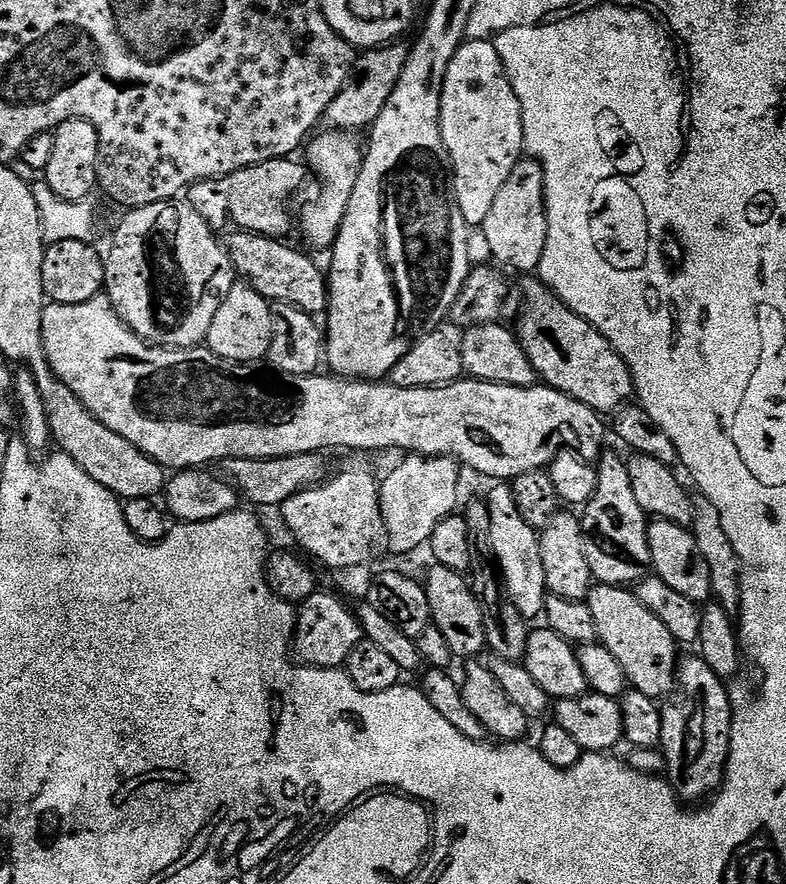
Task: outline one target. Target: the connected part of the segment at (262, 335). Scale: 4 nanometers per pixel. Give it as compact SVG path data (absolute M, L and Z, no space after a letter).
M237 282L230 294L226 294L222 306L218 306L214 322L210 322L206 347L223 360L255 364L267 357L273 334L272 304L262 298L262 294L258 294L258 290L254 290L247 282Z

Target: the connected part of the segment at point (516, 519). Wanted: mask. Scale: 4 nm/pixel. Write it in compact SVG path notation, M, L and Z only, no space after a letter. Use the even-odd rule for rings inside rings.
M496 482L491 485L486 503L490 510L492 538L490 549L500 563L500 572L504 575L502 588L511 604L524 615L525 620L532 622L534 618L543 617L544 603L548 601L549 590L546 582L546 570L542 564L542 550L537 529L531 528L522 518L518 510L518 502L514 500L511 483Z

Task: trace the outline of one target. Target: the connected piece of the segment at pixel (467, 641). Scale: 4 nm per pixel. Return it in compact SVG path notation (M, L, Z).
M433 563L432 569L428 572L428 577L423 577L422 583L426 590L426 598L430 602L430 614L432 624L438 630L442 630L442 635L450 645L453 657L464 659L464 662L471 661L480 651L488 648L486 638L486 626L484 625L484 607L480 605L480 596L470 585L464 581L465 577L461 573L450 570L446 566Z

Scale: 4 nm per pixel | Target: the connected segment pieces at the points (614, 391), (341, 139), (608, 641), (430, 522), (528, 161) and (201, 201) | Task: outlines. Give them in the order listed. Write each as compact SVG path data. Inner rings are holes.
M528 278L524 284L524 309L520 312L518 335L530 366L547 387L557 388L570 398L590 406L601 414L615 414L633 399L632 371L622 358L578 314L574 314L539 279ZM629 399L629 400L628 400Z
M343 130L322 132L307 145L307 148L309 147L308 160L306 159L311 175L315 179L316 176L320 179L320 197L313 204L306 205L301 212L298 212L298 228L304 231L305 238L314 247L328 250L336 243L336 236L340 233L346 206L350 206L350 194L354 194L354 182L358 182L358 174L362 170L364 153L361 141L359 144L353 133Z
M597 583L588 591L586 603L590 606L590 614L594 614L594 630L598 643L606 646L606 650L610 650L614 658L618 658L618 666L622 666L622 672L626 674L629 685L635 691L646 694L646 698L657 702L663 701L663 696L671 697L678 684L678 645L666 622L661 622L657 616L650 614L650 610L642 606L635 591L618 584Z
M408 454L404 461L389 474L380 485L380 513L384 519L383 535L388 536L388 544L396 552L412 552L429 543L438 526L448 516L457 511L456 503L460 500L460 472L462 468L457 461L446 456L417 456Z
M521 158L514 166L514 171L510 174L510 178L506 178L502 190L498 190L498 198L494 198L494 207L491 208L490 214L486 214L486 222L482 225L482 233L484 232L484 240L488 243L488 248L492 251L492 256L497 260L497 265L505 264L508 268L513 268L516 272L528 272L524 274L532 274L537 271L542 262L542 252L546 250L546 234L548 233L548 223L546 222L546 202L544 201L544 175L542 174L542 166L536 160L531 158Z
M292 158L271 160L243 168L234 174L203 180L188 189L187 203L209 222L229 216L237 229L257 232L260 236L287 237L287 232L294 228L294 212L288 209L288 203L292 195L310 180L309 169L303 163L295 164L294 161Z

